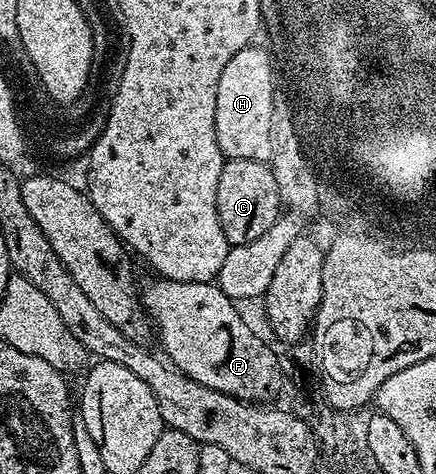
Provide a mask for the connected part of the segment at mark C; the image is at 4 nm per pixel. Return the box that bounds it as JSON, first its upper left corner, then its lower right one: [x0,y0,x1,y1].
[216,159,283,246]

